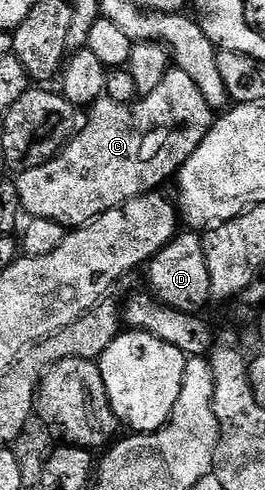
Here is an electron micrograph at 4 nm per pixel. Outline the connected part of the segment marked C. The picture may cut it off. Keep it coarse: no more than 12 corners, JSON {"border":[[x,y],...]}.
{"border":[[184,70],[106,98],[16,179],[28,217],[72,230],[163,188],[211,131]]}

